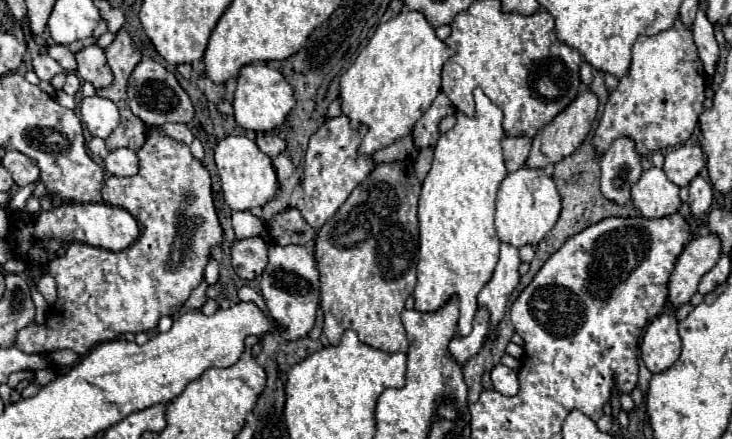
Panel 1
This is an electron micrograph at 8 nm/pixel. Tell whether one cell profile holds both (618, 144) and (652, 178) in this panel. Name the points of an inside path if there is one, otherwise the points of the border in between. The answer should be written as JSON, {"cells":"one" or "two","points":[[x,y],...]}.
{"cells":"two","points":[[630,204],[631,189],[641,178],[646,167]]}

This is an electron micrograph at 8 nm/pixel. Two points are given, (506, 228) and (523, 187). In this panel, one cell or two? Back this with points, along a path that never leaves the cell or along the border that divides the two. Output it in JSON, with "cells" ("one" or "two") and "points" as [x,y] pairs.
{"cells":"one","points":[[513,207]]}

